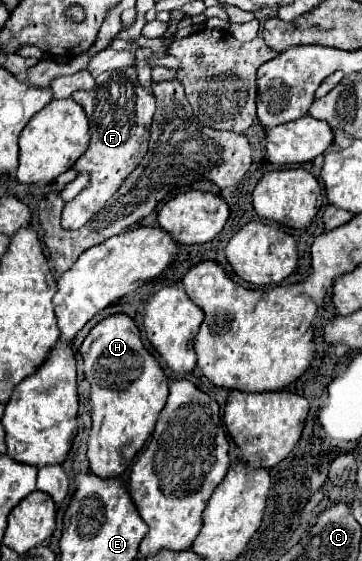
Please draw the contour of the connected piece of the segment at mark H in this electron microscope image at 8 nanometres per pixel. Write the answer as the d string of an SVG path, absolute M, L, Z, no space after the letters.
M111 315L97 323L89 335L85 337L81 345L81 355L83 355L83 365L85 365L85 379L99 379L101 383L91 385L91 419L93 419L93 429L89 435L89 449L87 449L87 459L89 459L89 469L97 477L119 477L127 471L127 467L133 463L135 455L143 449L145 441L153 433L155 421L167 401L169 395L169 379L165 377L163 369L159 367L157 359L143 347L139 329L133 323L131 317L127 315Z

